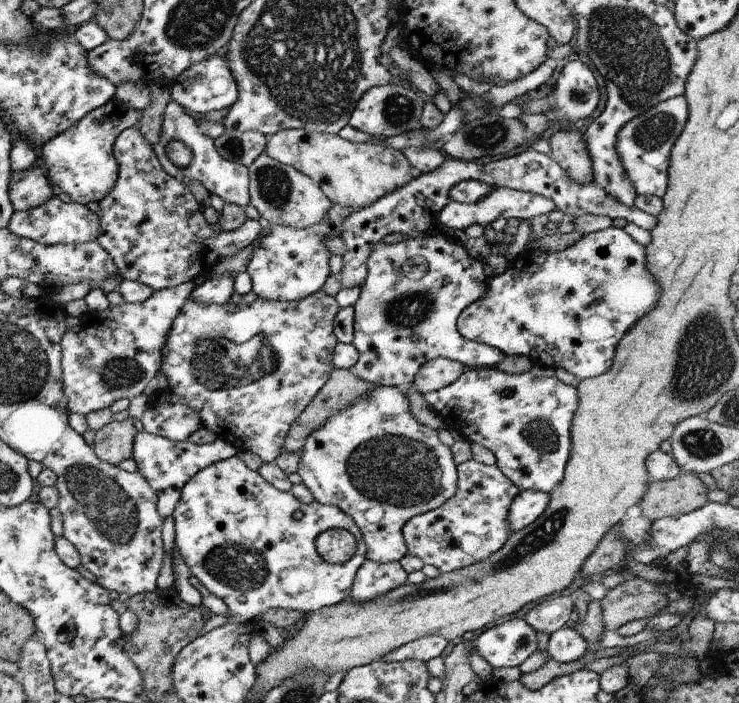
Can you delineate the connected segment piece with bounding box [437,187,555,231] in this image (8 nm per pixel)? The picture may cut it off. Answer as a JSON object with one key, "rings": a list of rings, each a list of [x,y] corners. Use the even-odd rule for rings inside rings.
{"rings":[[[491,187],[489,194],[483,196],[479,202],[473,202],[473,204],[463,204],[458,202],[449,201],[441,210],[437,216],[437,223],[443,224],[445,228],[454,228],[464,231],[465,228],[477,224],[479,226],[490,225],[497,218],[503,218],[503,220],[509,220],[509,218],[515,218],[517,220],[530,220],[535,216],[547,215],[555,209],[553,202],[543,198],[536,194],[528,192],[518,191],[507,187]]]}

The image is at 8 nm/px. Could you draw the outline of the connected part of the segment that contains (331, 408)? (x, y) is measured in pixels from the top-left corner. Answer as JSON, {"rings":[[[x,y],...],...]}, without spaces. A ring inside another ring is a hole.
{"rings":[[[334,368],[330,372],[329,378],[327,378],[325,384],[315,393],[311,402],[305,406],[299,413],[299,416],[296,416],[295,420],[291,423],[283,441],[283,450],[287,452],[300,451],[304,440],[313,430],[322,427],[323,422],[325,422],[329,416],[333,416],[335,412],[339,412],[339,410],[343,410],[345,406],[353,404],[359,396],[363,396],[363,394],[375,390],[375,388],[379,388],[379,385],[357,378],[350,369]]]}

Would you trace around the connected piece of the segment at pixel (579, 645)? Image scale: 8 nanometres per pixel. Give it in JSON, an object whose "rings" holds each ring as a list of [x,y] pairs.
{"rings":[[[562,625],[559,630],[550,634],[547,650],[548,656],[563,664],[581,658],[587,651],[587,642],[572,628]]]}

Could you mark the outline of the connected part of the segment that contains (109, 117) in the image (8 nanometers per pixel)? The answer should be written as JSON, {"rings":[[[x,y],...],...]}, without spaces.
{"rings":[[[113,97],[47,141],[38,149],[38,161],[51,187],[55,191],[65,192],[73,203],[86,205],[103,200],[115,186],[118,175],[117,161],[112,153],[115,137],[127,128],[136,127],[137,120],[138,110]]]}

